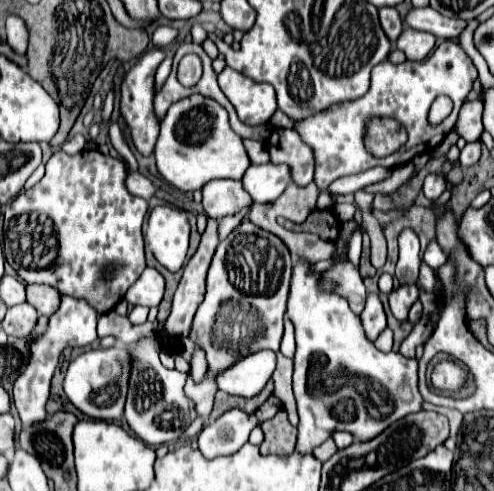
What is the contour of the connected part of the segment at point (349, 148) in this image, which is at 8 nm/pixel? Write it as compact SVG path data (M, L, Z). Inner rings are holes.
M446 39L440 43L430 57L424 61L404 61L400 65L394 65L390 61L382 61L372 69L370 77L370 89L364 97L354 101L336 103L320 113L314 113L302 121L294 121L294 131L302 137L302 141L312 149L316 171L314 171L314 183L320 187L320 191L326 191L328 185L344 175L354 175L366 169L372 169L376 165L382 167L398 167L404 163L410 163L420 153L430 153L434 147L438 147L452 125L458 119L458 111L462 103L466 101L466 95L472 89L472 83L478 79L478 71L472 63L472 59L466 55L466 51L454 41ZM438 95L448 95L454 101L452 113L436 127L428 123L428 109L432 101ZM380 115L396 115L404 127L408 127L408 143L396 151L396 155L388 155L388 159L380 159L370 155L364 145L366 134L366 120Z

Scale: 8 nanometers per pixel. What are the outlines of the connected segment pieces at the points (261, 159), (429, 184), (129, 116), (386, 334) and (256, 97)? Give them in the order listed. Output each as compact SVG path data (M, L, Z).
M244 139L244 147L250 157L250 163L266 163L268 161L268 151L266 151L264 143L260 143L256 139Z
M440 173L426 175L424 187L422 187L422 193L426 195L426 199L436 201L444 191L446 191L446 179L444 179L444 175L440 175Z
M154 47L154 49L146 51L144 55L140 55L136 59L136 63L124 75L122 85L120 85L120 115L122 115L122 119L128 125L128 131L130 131L134 147L144 157L148 157L154 151L154 143L158 139L158 121L156 121L156 115L154 115L152 99L154 99L154 93L156 93L154 75L156 75L158 65L164 61L164 57L166 57L166 51L160 49L160 47Z
M386 327L386 329L378 335L378 339L374 341L374 345L376 345L380 351L384 351L384 353L392 351L392 331Z
M228 65L218 73L218 85L234 105L242 123L252 127L264 125L278 109L276 93L268 83L256 83Z

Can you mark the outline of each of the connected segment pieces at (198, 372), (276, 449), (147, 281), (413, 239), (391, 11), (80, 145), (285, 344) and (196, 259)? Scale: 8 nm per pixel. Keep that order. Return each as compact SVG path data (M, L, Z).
M196 347L194 353L192 353L192 359L190 359L192 379L194 383L199 383L206 371L208 371L208 363L206 363L206 353L202 347Z
M278 411L276 417L270 421L264 421L264 443L260 445L260 451L266 453L278 453L278 455L290 455L296 445L296 427L292 427L286 419L286 411Z
M144 269L140 279L126 291L124 299L130 305L156 307L164 295L164 277L156 269Z
M404 229L398 237L400 257L396 265L396 277L400 283L416 283L420 267L420 243L414 229Z
M394 7L380 9L380 25L382 25L386 37L390 39L390 43L394 45L402 33L402 17L398 15L398 11Z
M78 134L69 138L63 145L62 150L70 155L74 155L84 150L86 140L83 135Z
M285 317L284 319L284 333L280 345L280 352L288 357L293 358L296 350L295 332L292 322Z
M208 219L206 231L202 233L200 247L184 267L180 285L174 293L172 313L164 323L166 333L176 335L178 339L184 339L190 333L194 313L204 299L204 279L212 255L216 251L216 245L218 245L218 219Z

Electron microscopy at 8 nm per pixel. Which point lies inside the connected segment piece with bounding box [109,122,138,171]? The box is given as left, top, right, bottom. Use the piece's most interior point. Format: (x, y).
(115, 134)

